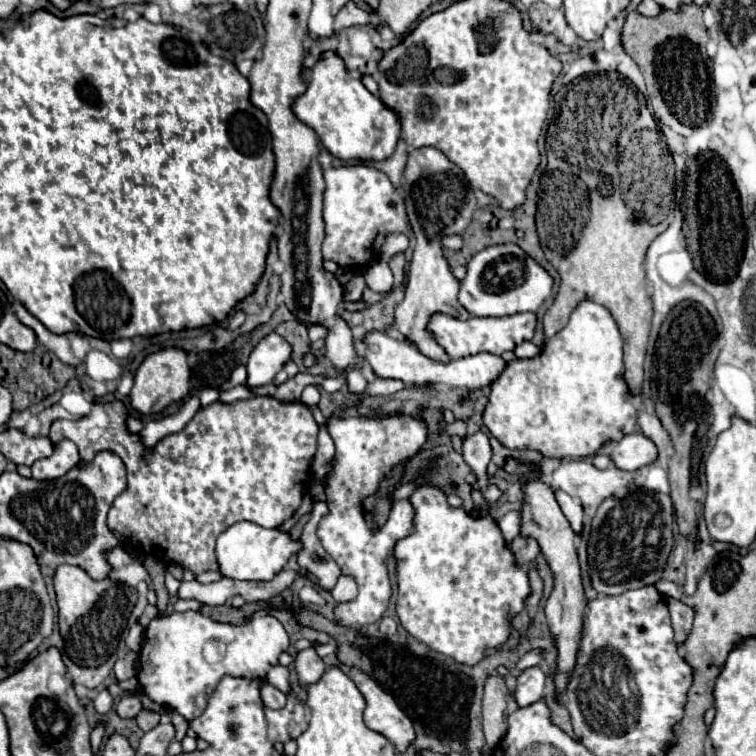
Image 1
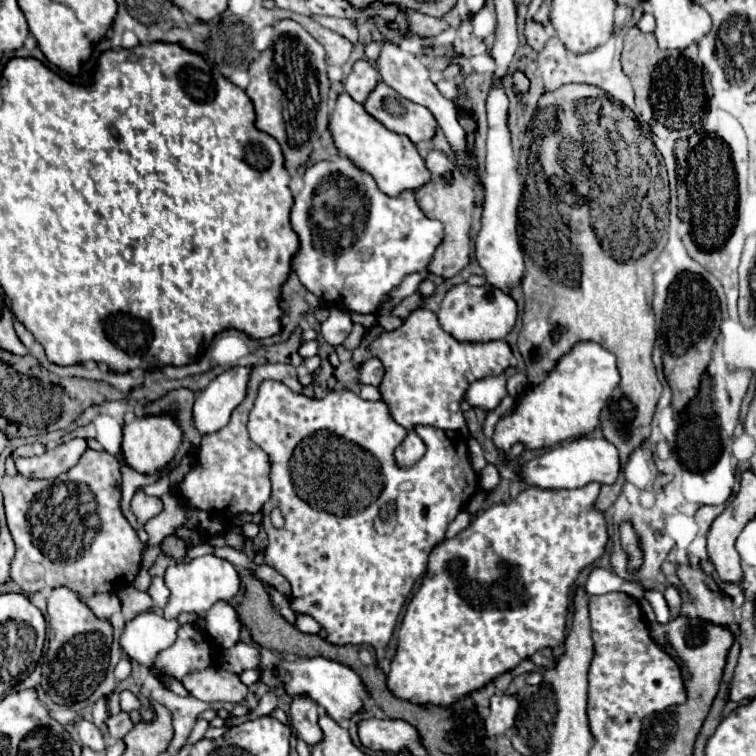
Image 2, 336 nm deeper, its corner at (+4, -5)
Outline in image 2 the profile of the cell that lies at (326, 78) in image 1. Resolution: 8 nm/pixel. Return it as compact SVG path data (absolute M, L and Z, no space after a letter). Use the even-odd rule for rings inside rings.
M341 94L337 98L329 120L329 132L333 134L335 148L343 156L347 156L359 170L371 174L379 190L389 196L397 196L401 190L417 190L429 180L429 172L415 144L407 136L387 130L377 118L373 118L365 110L363 104L355 102L349 94Z

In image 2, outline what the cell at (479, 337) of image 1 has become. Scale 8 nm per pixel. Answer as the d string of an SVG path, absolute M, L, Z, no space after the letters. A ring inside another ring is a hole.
M425 308L413 310L397 330L377 336L369 350L385 366L385 376L379 384L381 400L387 404L393 420L407 430L417 424L429 424L467 434L467 424L459 408L467 386L487 376L499 376L517 364L505 340L459 342L439 326L435 312Z

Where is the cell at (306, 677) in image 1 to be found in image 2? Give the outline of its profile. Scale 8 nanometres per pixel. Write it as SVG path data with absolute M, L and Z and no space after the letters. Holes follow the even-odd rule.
M295 696L291 702L291 726L297 730L299 738L303 738L309 746L323 738L323 732L317 724L319 704L315 704L309 696Z

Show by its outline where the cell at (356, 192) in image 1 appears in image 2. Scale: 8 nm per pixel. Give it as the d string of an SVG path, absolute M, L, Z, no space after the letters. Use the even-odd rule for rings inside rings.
M339 156L335 160L317 162L315 166L309 166L303 176L303 190L295 198L293 210L290 212L290 222L293 230L299 234L299 250L295 252L291 260L293 272L299 276L301 284L313 292L323 304L327 306L345 306L351 312L361 314L373 314L377 310L377 304L387 298L389 290L401 284L401 280L411 272L421 272L427 268L439 240L443 238L443 224L439 220L431 220L423 216L419 206L415 204L413 192L405 190L399 196L387 196L383 194L375 180L355 168L349 158ZM331 174L343 174L355 186L367 202L367 228L361 230L363 234L355 244L339 244L331 248L345 248L339 254L325 254L323 250L317 250L313 246L313 234L311 234L311 220L309 210L313 206L315 190L321 186L325 178Z

